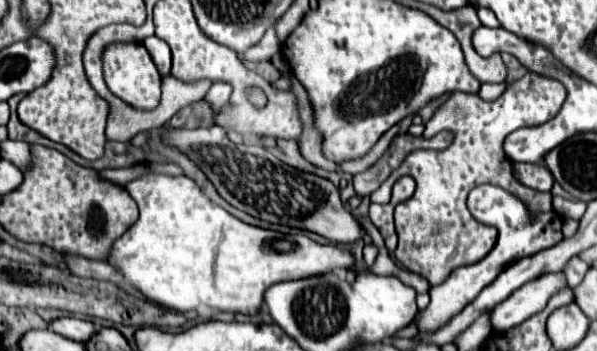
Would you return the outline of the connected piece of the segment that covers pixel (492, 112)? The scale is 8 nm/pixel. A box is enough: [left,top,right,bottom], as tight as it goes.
[371,72,567,286]

